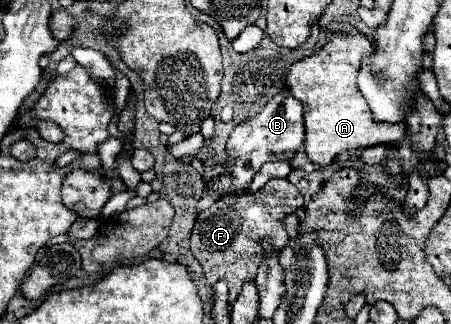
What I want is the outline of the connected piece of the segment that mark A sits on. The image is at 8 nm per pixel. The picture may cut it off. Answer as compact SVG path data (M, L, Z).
M335 32L327 44L313 56L303 58L291 66L285 76L285 84L301 104L305 122L305 152L313 164L329 166L333 158L345 150L369 148L377 144L395 144L407 136L405 124L375 124L371 120L371 110L359 90L355 88L355 78L361 60L371 54L371 38L357 34Z

